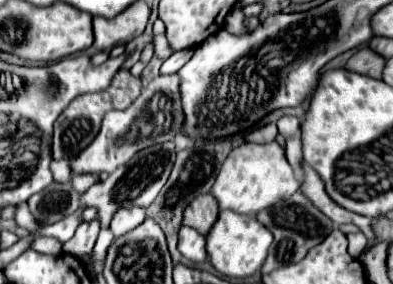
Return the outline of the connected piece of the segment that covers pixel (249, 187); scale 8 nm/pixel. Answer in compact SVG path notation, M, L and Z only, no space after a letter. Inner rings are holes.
M243 143L233 149L225 159L211 189L221 211L229 209L251 217L255 217L257 211L273 207L281 199L289 199L295 191L299 191L299 181L295 179L293 169L287 163L285 151L279 147L279 143Z

